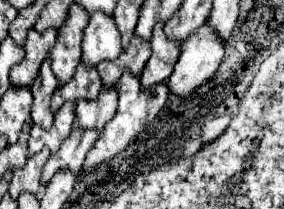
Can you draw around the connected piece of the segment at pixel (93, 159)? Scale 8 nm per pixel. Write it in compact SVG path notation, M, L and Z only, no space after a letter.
M124 73L118 81L118 109L116 109L116 115L114 115L112 123L108 123L108 127L104 127L104 131L100 133L100 137L94 143L92 151L88 153L88 157L84 161L84 173L90 173L98 165L112 161L134 139L138 139L138 135L142 131L146 131L146 127L156 119L156 115L160 113L160 109L166 103L166 97L168 97L168 91L164 91L162 83L156 85L156 87L150 87L148 91L140 91L140 79L130 75L130 73Z

